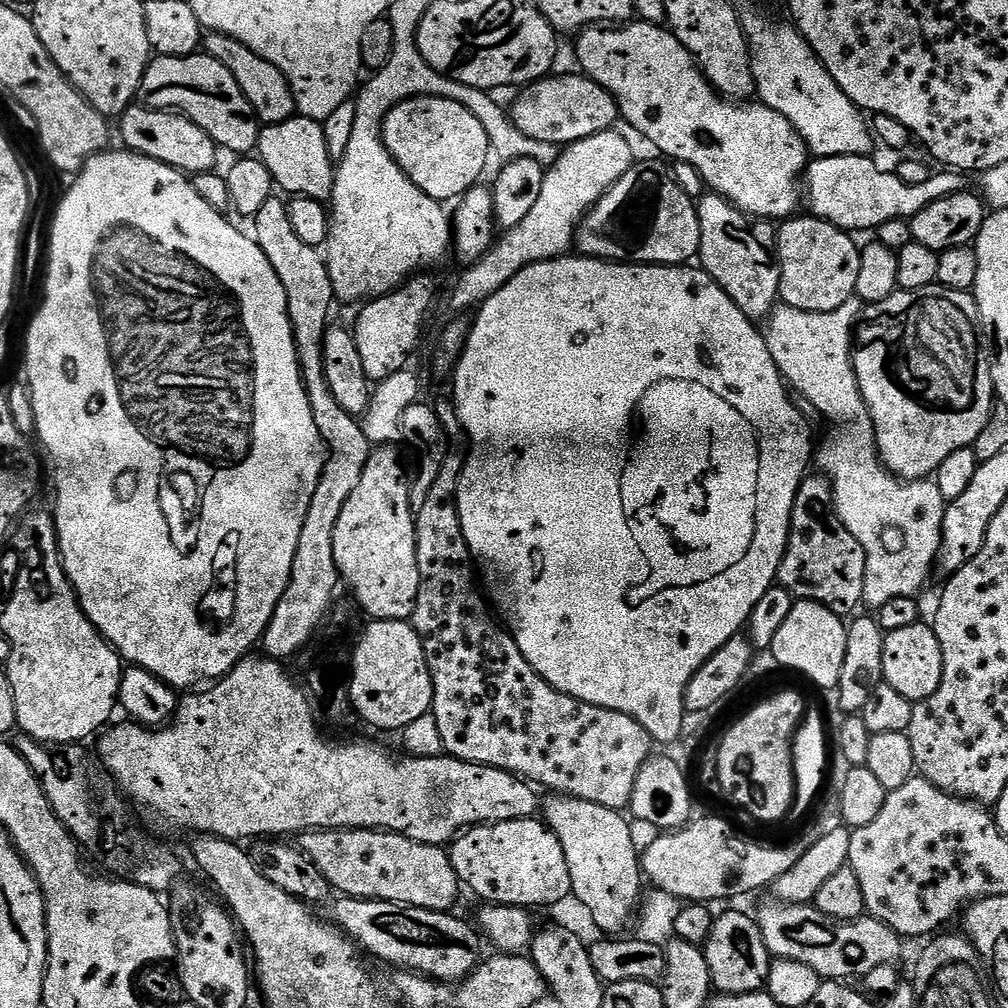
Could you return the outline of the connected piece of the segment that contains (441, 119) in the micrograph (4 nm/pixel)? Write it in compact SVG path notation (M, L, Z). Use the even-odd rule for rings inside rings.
M415 96L413 100L404 100L394 106L384 119L384 145L394 162L398 162L400 169L412 179L414 186L441 202L459 201L465 192L477 187L488 164L488 156L490 158L489 142L481 122L466 107L444 97Z

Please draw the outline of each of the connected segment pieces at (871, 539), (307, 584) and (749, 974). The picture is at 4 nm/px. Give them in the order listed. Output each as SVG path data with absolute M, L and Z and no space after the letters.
M857 296L848 299L838 310L824 312L798 310L780 302L772 309L772 315L768 317L763 333L766 346L791 391L804 397L807 402L812 402L828 423L828 437L821 448L819 445L814 460L817 465L820 463L819 471L832 485L832 500L836 503L836 513L842 526L846 526L846 530L854 534L854 538L858 538L858 546L862 546L866 554L863 603L869 604L872 610L879 610L886 606L886 602L890 602L890 598L919 597L918 594L923 590L932 568L934 572L938 564L946 501L931 479L902 480L880 463L872 419L862 398L862 390L858 386L858 378L852 365L854 329L863 312L864 303Z
M278 196L268 199L254 217L252 236L256 244L266 254L283 289L286 290L288 317L295 334L296 356L300 362L300 373L304 388L310 398L310 406L322 434L327 454L324 472L320 475L318 486L307 508L307 516L302 524L301 537L298 538L298 549L295 550L294 566L291 568L291 580L287 590L279 599L271 621L264 632L262 641L263 653L269 659L285 661L286 658L301 653L310 643L313 627L327 617L336 586L340 584L337 563L334 562L333 534L338 524L346 499L361 482L362 472L372 453L372 445L366 438L361 423L346 410L338 406L338 400L330 392L325 378L324 338L330 326L328 318L332 304L336 299L333 294L333 282L323 253L312 246L307 246L294 231L290 223L287 203Z
M724 912L715 917L710 930L710 938L702 946L706 966L710 966L710 978L712 979L713 989L717 993L725 996L734 994L746 994L747 992L761 991L768 983L768 971L772 965L773 957L768 954L768 947L762 938L760 925L756 923L751 915L747 916L744 912Z

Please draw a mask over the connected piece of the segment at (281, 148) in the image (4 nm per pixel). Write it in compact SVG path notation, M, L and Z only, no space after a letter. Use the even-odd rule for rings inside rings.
M299 114L281 124L265 124L260 130L258 158L270 170L273 185L289 197L309 196L311 200L328 202L336 182L336 170L321 121Z

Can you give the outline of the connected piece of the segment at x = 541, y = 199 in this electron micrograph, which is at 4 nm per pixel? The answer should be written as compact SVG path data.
M620 130L599 132L590 138L582 138L578 142L567 145L559 153L557 161L545 171L542 190L538 193L538 202L534 202L530 214L526 214L526 218L522 218L518 226L507 229L481 260L463 269L464 277L461 278L460 285L452 296L453 302L460 308L473 307L472 309L475 309L487 302L494 294L498 294L498 290L502 290L502 286L506 286L506 282L510 282L514 274L526 270L526 266L543 260L557 260L559 256L565 255L573 247L576 230L584 219L584 215L612 189L618 182L618 178L622 178L622 174L626 174L626 170L632 168L633 163L632 144L620 133Z

